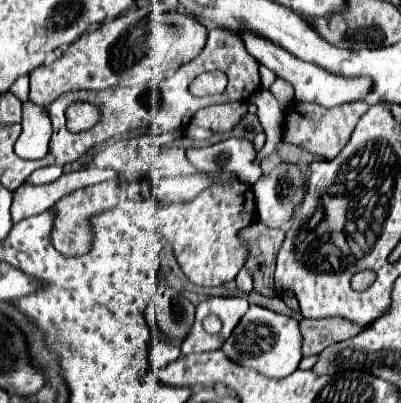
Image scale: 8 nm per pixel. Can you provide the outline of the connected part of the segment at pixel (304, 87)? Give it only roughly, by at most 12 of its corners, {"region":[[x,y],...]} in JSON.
{"region":[[266,38],[246,50],[290,82],[298,102],[324,108],[362,100],[368,78],[340,78]]}

